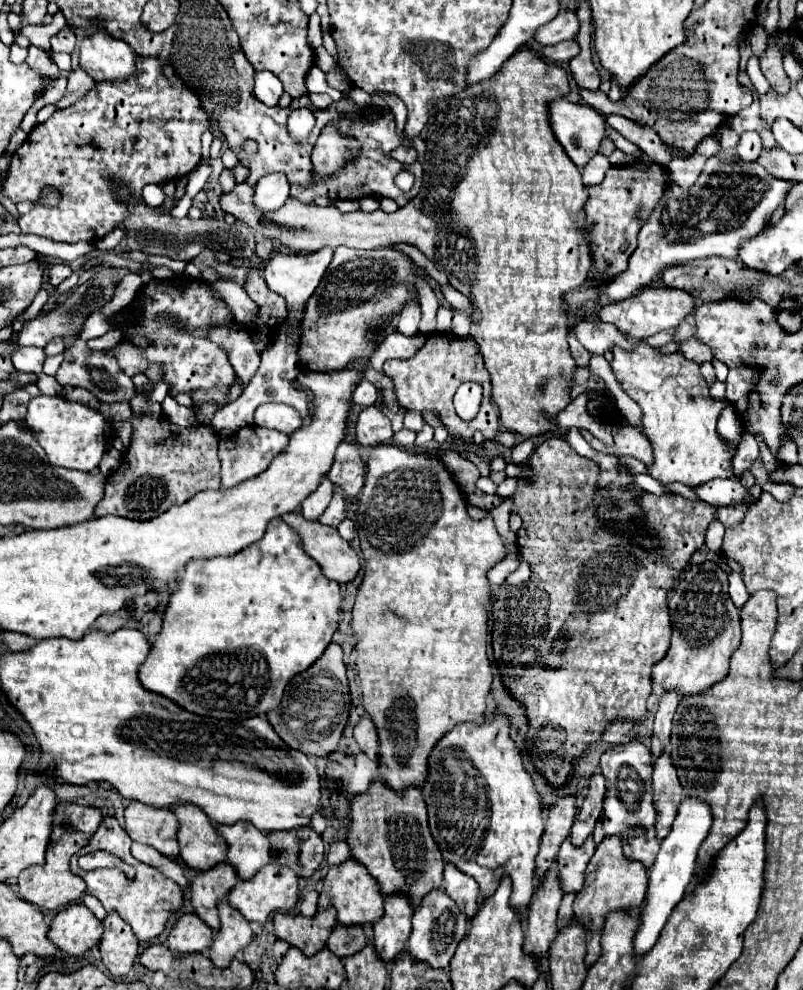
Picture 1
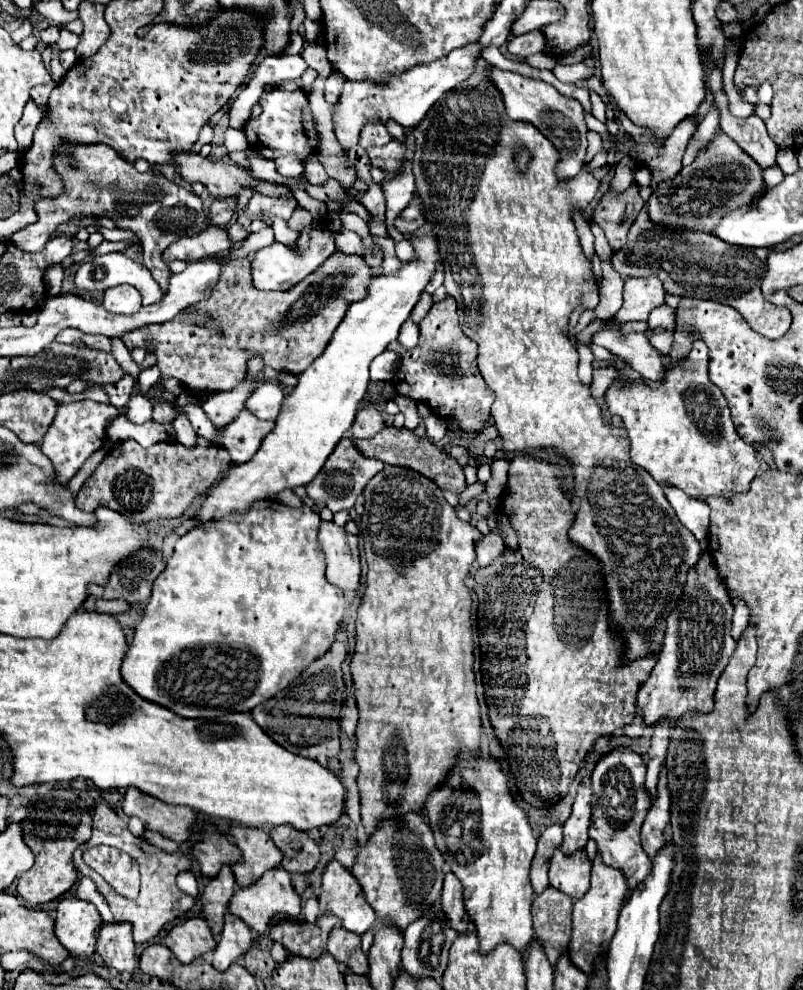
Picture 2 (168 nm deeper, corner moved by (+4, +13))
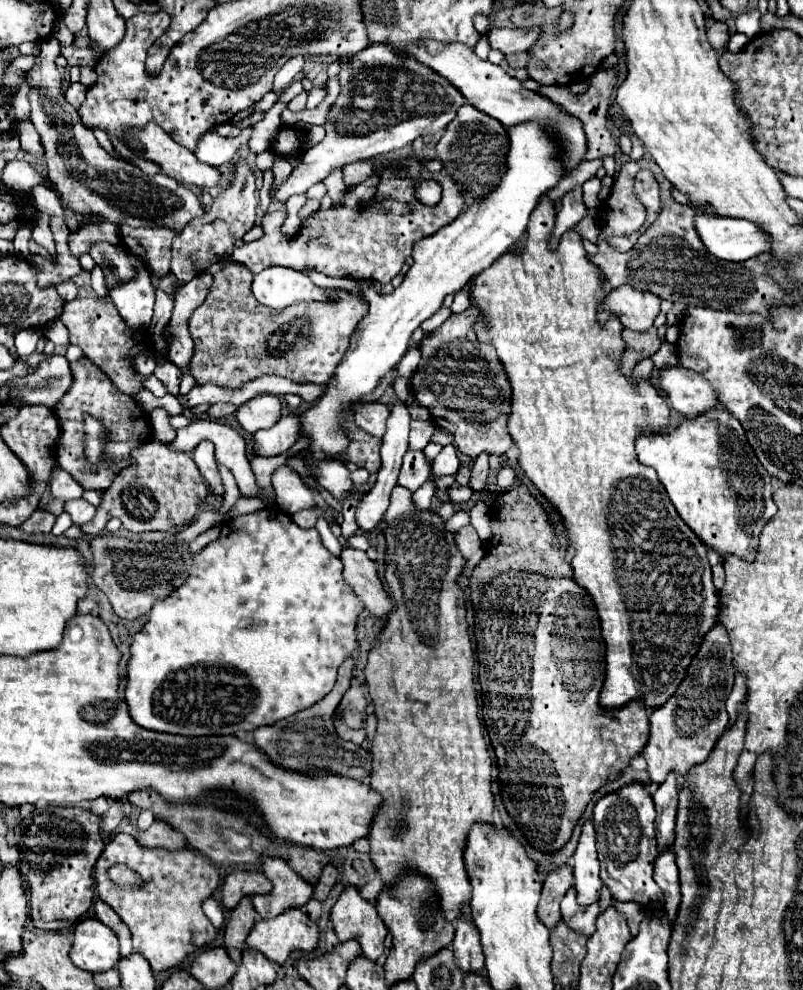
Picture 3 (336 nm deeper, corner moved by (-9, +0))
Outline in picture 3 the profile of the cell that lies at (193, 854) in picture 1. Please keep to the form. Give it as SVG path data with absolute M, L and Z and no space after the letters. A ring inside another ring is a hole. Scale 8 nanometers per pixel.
M233 871L225 877L221 887L221 901L227 909L233 909L241 897L253 893L269 893L271 881L259 871Z

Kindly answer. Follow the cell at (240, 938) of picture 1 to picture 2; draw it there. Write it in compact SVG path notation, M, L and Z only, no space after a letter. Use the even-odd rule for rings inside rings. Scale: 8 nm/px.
M226 914L224 932L214 950L212 966L220 972L226 972L230 964L234 964L240 956L244 956L250 950L252 942L254 940L248 926L244 926L244 922L240 922L238 918L232 918L232 914Z

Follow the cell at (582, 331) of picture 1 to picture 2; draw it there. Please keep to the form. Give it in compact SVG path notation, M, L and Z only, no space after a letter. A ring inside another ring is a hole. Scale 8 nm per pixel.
M600 330L594 344L610 350L614 356L622 358L632 370L636 370L644 380L658 384L668 370L664 354L660 354L646 338L646 334L624 334L620 330Z

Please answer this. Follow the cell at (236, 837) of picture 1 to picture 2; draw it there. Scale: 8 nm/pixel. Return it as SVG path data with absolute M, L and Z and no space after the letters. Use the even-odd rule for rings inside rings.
M232 828L230 832L244 856L244 862L232 866L238 886L252 886L264 876L264 872L280 866L282 852L274 846L272 838L264 830Z

